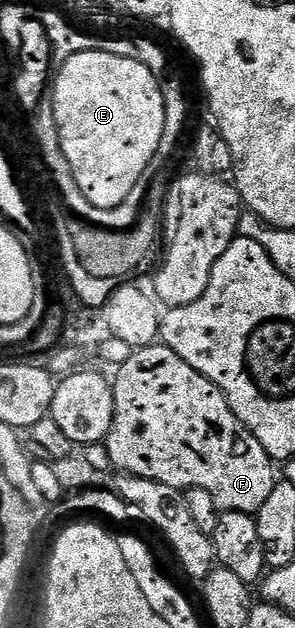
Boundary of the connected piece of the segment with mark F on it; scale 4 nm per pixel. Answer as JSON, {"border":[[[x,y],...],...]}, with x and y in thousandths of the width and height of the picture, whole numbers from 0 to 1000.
{"border":[[[549,546],[498,549],[447,561],[420,581],[386,589],[383,599],[383,674],[356,704],[359,732],[393,740],[403,753],[519,763],[610,782],[678,779],[722,788],[746,814],[875,817],[898,795],[912,795],[939,764],[936,736],[871,705],[847,686],[803,667],[776,648],[763,629],[695,597],[654,591],[614,565]]]}

